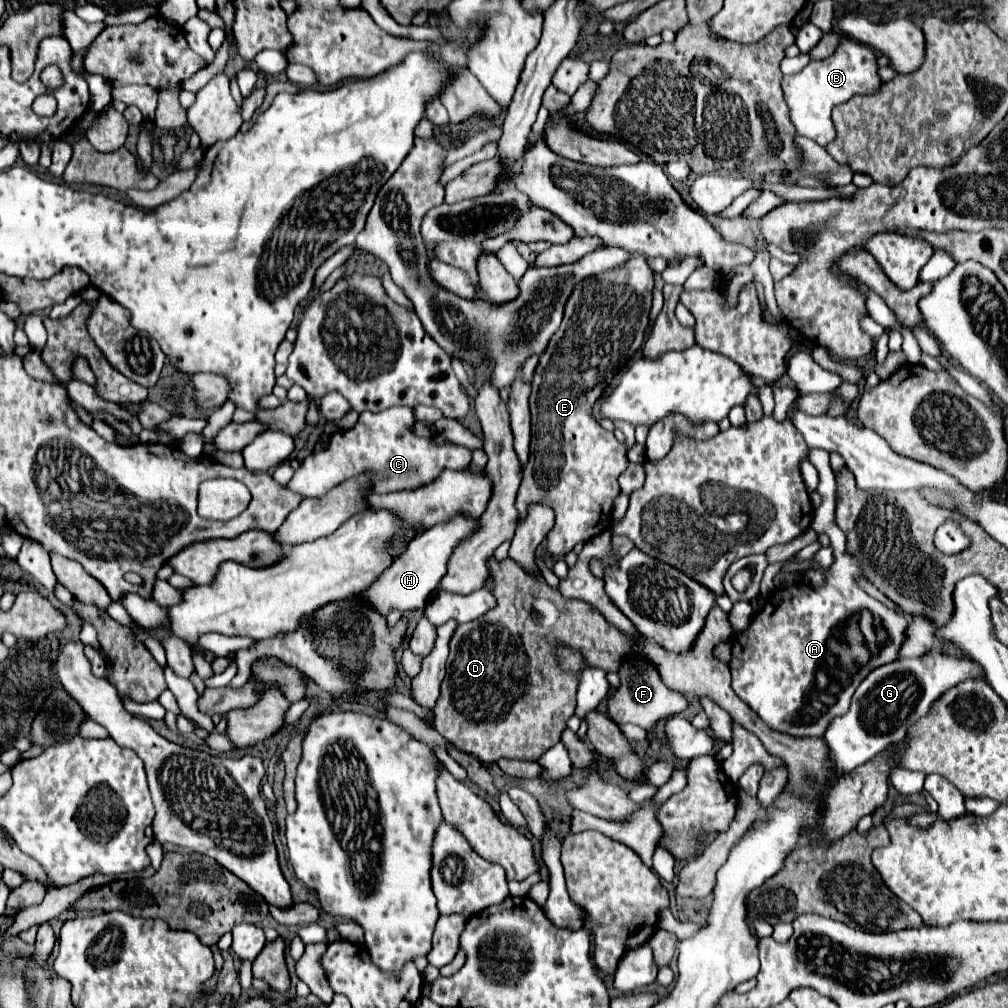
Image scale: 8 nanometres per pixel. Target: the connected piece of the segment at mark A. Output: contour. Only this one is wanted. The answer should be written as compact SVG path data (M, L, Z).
M824 468L824 472L818 474L820 474L818 490L822 492L823 500L820 508L814 512L810 528L811 526L814 528L814 523L819 523L819 531L830 536L834 562L824 574L826 580L822 586L794 584L790 588L776 590L770 596L770 600L766 600L764 608L752 618L748 630L740 632L734 638L730 660L732 690L736 692L736 696L740 696L768 724L768 728L794 738L822 738L824 728L828 728L828 720L834 720L836 716L848 712L852 694L858 688L858 684L868 676L868 672L896 658L908 626L908 620L903 615L888 610L884 604L880 604L860 588L858 578L864 578L860 562L848 552L846 536L835 523L834 472L832 468Z

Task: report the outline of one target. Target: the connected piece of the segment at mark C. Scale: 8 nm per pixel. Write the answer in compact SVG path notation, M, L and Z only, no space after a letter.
M396 406L382 412L362 412L354 428L334 432L326 450L302 460L288 488L306 498L320 498L352 476L370 474L376 476L376 484L372 484L374 494L400 492L404 488L420 488L420 484L436 480L444 470L464 470L470 466L472 452L468 448L452 442L436 444L434 438L416 436L414 424L414 408L408 406Z

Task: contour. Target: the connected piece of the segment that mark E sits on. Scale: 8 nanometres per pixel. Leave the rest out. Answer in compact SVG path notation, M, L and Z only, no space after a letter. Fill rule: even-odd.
M634 256L612 276L600 276L602 282L580 282L564 310L564 320L558 332L552 336L546 352L540 356L532 378L530 414L532 414L532 442L530 460L522 468L522 484L516 498L520 516L526 514L530 502L544 502L556 512L556 524L548 532L548 550L554 556L568 554L576 542L586 542L604 532L612 524L612 504L620 494L618 476L626 470L626 446L620 444L614 432L606 432L594 418L594 404L602 398L614 376L638 354L644 344L648 328L648 312L652 306L654 272L644 256Z

